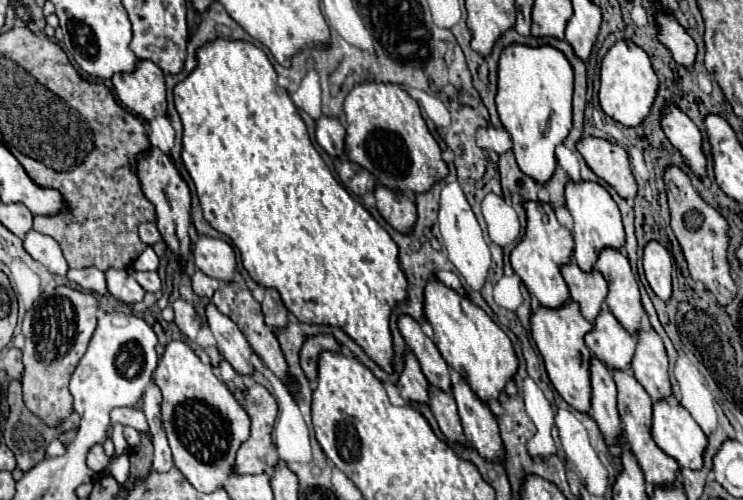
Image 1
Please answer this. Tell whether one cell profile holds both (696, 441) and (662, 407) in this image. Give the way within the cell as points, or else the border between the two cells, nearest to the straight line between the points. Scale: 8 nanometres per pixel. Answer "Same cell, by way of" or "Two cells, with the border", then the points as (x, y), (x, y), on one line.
Same cell, by way of (674, 429)

